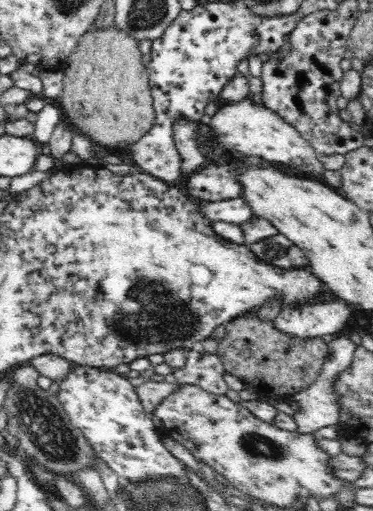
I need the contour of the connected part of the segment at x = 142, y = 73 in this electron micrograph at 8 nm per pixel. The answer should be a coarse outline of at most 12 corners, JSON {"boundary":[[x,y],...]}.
{"boundary":[[81,34],[56,102],[90,139],[127,150],[155,123],[140,41]]}

